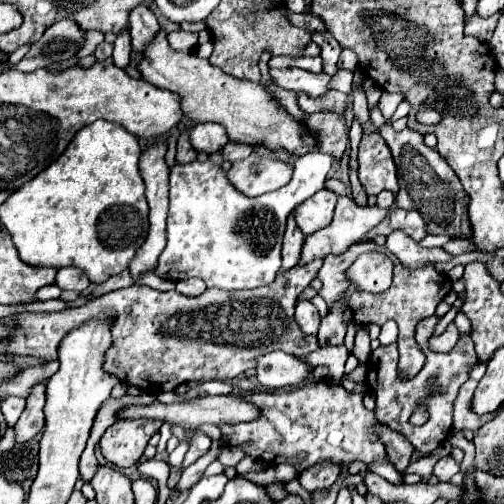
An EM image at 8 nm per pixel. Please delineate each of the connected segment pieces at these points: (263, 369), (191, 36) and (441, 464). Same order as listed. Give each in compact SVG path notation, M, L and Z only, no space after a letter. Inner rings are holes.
M269 352L259 356L255 362L257 362L255 366L257 380L267 390L297 388L303 384L303 378L311 372L307 364L285 352Z
M179 30L169 33L167 39L174 50L192 49L198 43L198 34Z
M451 456L441 458L433 468L433 474L439 478L439 482L449 482L451 476L457 474L457 472L459 472L459 464Z

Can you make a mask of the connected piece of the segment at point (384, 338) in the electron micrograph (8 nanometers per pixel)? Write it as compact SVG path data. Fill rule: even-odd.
M385 322L385 324L381 326L381 336L379 336L379 340L381 340L383 346L397 342L397 324L395 324L395 322Z

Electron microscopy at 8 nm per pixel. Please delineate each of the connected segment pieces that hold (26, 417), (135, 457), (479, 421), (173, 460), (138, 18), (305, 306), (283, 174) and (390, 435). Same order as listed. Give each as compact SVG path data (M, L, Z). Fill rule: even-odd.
M45 382L33 388L31 396L27 398L27 408L23 410L21 418L15 424L15 440L19 444L31 440L45 426L43 406L45 406Z
M117 420L99 440L101 454L107 462L129 468L141 460L149 438L159 432L159 428L159 420Z
M467 380L459 388L459 394L457 394L455 406L453 406L453 430L457 430L457 432L461 432L461 430L477 432L485 422L489 422L489 418L493 418L493 416L473 416L473 412L469 408L469 400L473 398L475 388L477 388L477 380Z
M183 440L183 442L179 442L179 446L169 454L169 464L173 466L173 468L180 469L187 452L187 448L189 448L189 444Z
M139 4L129 16L129 30L131 30L133 50L143 52L147 48L147 44L153 42L153 38L161 30L161 26L149 8L145 4Z
M303 300L303 302L299 302L299 304L297 304L297 308L295 308L295 320L297 320L297 324L301 326L303 334L313 336L313 334L317 334L317 332L319 332L321 316L319 316L317 308L315 308L311 302Z
M251 154L245 160L237 160L229 170L229 180L245 196L261 196L287 184L293 176L293 164L273 160L267 156Z
M381 426L377 430L377 436L381 438L381 442L385 446L387 458L395 464L395 468L399 470L399 474L405 476L405 470L407 470L407 466L411 462L413 446L405 440L405 436L401 436L399 432L393 432L391 428L385 428L385 426Z

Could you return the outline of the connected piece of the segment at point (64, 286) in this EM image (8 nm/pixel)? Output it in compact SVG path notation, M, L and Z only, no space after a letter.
M73 266L59 268L55 284L61 290L75 290L75 292L83 292L83 290L87 290L91 286L91 282L87 280L87 276L79 268L73 268Z

